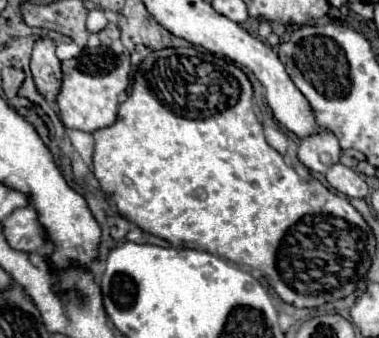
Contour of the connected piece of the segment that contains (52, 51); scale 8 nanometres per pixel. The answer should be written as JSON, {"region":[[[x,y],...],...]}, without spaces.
{"region":[[[42,37],[34,43],[30,69],[32,69],[34,83],[36,83],[38,91],[46,99],[54,101],[60,91],[62,71],[60,71],[60,59],[56,57],[56,43],[52,39]]]}

